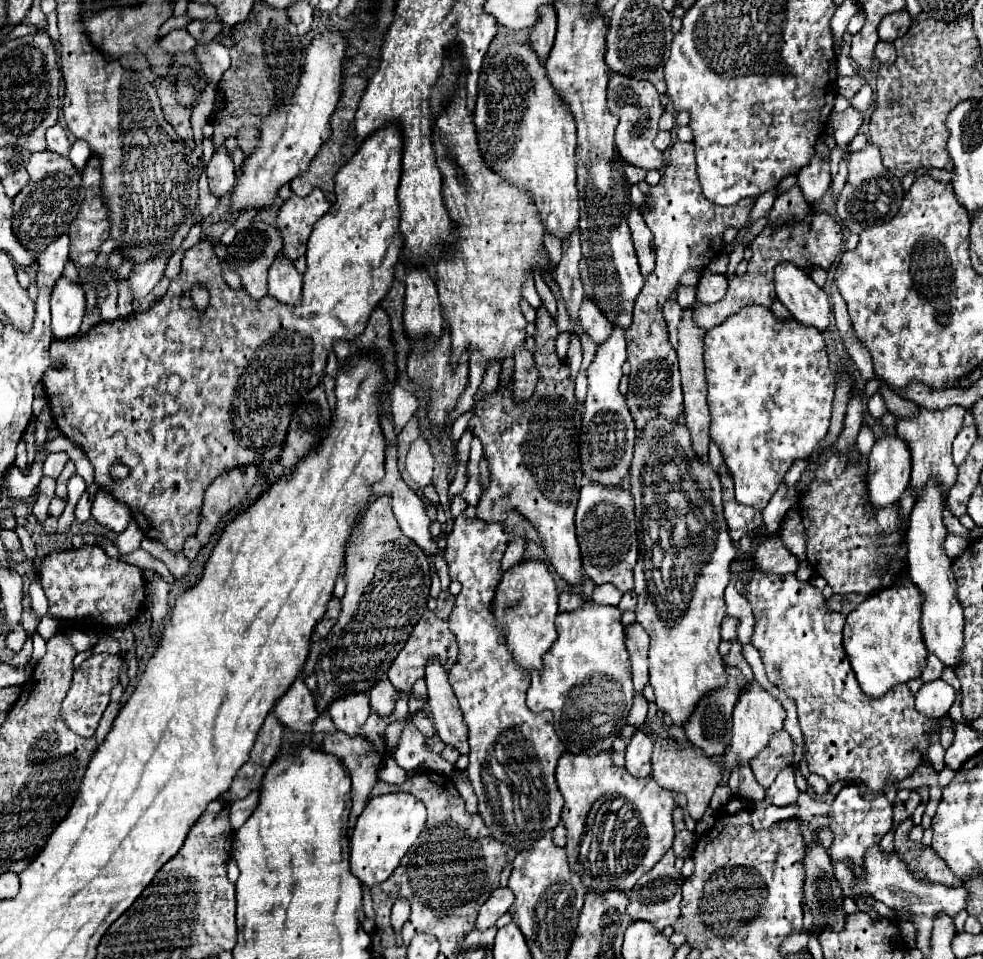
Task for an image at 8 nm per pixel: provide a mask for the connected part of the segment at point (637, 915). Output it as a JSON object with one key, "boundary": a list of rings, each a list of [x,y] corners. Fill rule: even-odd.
{"boundary":[[[668,852],[646,876],[642,876],[638,880],[638,884],[630,890],[628,898],[630,904],[626,906],[626,914],[634,920],[646,920],[650,924],[654,924],[654,928],[658,928],[660,932],[666,926],[672,926],[678,916],[680,916],[680,900],[682,900],[682,874],[674,868],[674,854]]]}

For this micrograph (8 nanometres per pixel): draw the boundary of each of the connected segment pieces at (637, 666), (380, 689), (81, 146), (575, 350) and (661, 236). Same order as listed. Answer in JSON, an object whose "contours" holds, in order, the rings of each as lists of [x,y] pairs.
{"contours":[[[[634,622],[624,626],[626,648],[632,660],[632,676],[634,676],[634,690],[642,692],[648,684],[648,636],[642,624]]],[[[388,680],[378,682],[370,692],[370,706],[378,716],[392,714],[396,700],[398,700],[398,692],[394,692],[394,686]]],[[[76,140],[76,142],[72,144],[72,148],[70,148],[68,160],[74,164],[74,168],[82,168],[82,170],[84,170],[84,166],[86,166],[90,154],[92,154],[92,152],[90,152],[88,144],[82,142],[82,140]]],[[[570,334],[570,344],[568,344],[568,354],[566,354],[566,364],[570,368],[570,380],[576,380],[578,370],[582,362],[582,344],[578,334]]],[[[676,142],[670,146],[670,156],[662,168],[662,178],[656,186],[650,186],[646,202],[638,208],[646,226],[650,226],[656,238],[656,270],[646,280],[642,292],[634,304],[634,320],[626,330],[628,362],[632,366],[626,404],[634,416],[638,436],[644,426],[654,418],[666,418],[678,422],[682,416],[682,388],[680,370],[674,348],[668,342],[666,322],[662,318],[662,304],[676,290],[680,276],[688,270],[702,272],[722,252],[722,232],[732,226],[740,230],[750,214],[754,200],[740,200],[730,208],[710,204],[702,196],[696,171],[695,146],[692,142]]]]}

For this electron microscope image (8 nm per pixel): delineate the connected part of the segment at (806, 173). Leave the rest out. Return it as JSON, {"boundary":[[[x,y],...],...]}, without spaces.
{"boundary":[[[818,156],[812,158],[812,162],[798,172],[798,186],[802,190],[802,196],[808,204],[816,204],[830,188],[830,166],[828,160],[822,160]]]}

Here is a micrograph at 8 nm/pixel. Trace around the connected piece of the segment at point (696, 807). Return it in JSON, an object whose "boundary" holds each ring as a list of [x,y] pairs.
{"boundary":[[[656,744],[652,754],[652,778],[656,784],[670,792],[684,792],[688,798],[688,812],[692,820],[698,822],[704,816],[710,798],[722,780],[722,766],[716,760],[706,758],[702,750],[692,744],[686,744],[684,748],[678,748],[676,744],[670,748],[662,748],[660,744]]]}

